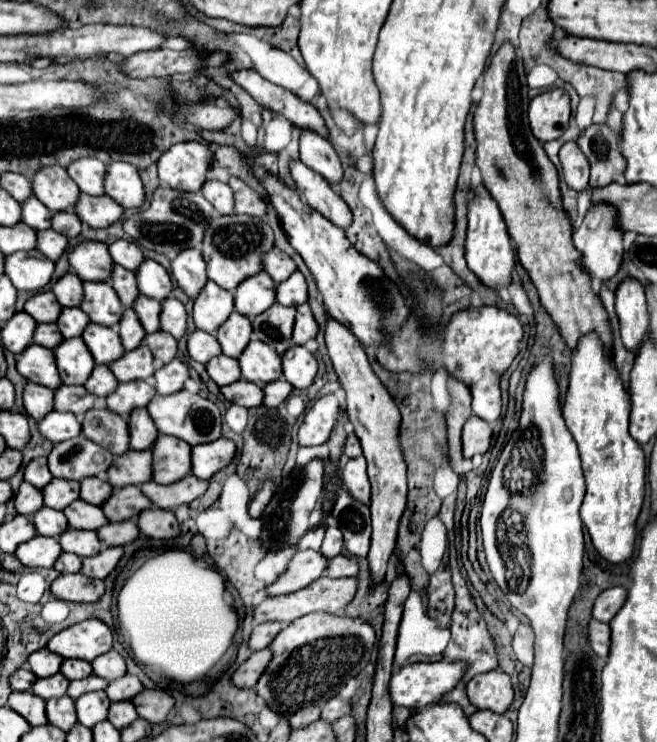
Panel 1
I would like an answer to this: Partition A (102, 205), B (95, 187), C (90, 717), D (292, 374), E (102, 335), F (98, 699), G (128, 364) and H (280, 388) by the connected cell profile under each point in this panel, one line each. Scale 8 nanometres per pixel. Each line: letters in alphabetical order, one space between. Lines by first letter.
A
B
C F
D
E
G
H

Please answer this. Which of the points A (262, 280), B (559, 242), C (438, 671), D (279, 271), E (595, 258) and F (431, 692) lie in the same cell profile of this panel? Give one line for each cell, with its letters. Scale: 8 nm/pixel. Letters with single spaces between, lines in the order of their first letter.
A
B
C F
D
E

